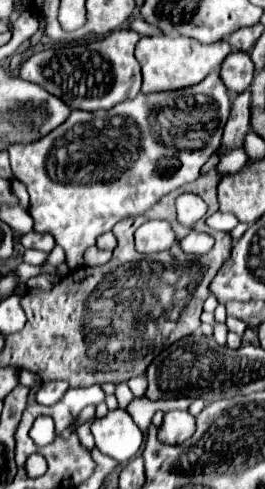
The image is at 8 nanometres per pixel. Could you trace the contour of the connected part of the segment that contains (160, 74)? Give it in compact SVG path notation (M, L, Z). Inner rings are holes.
M143 36L137 42L135 48L135 58L141 64L143 70L143 94L149 92L161 92L161 90L177 90L177 88L185 88L191 84L201 82L201 78L205 78L211 70L219 68L219 64L223 62L223 58L231 52L233 48L225 42L213 42L213 44L201 44L193 38L185 38L185 36Z

